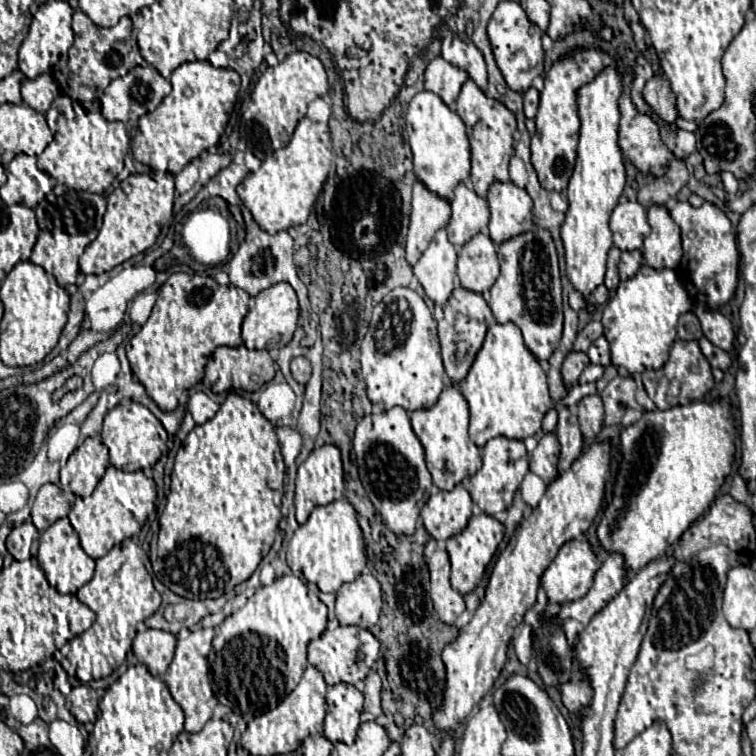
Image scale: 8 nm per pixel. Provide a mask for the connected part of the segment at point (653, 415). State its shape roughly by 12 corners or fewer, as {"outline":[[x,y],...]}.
{"outline":[[731,404],[645,412],[597,538],[629,572],[671,550],[735,456]]}

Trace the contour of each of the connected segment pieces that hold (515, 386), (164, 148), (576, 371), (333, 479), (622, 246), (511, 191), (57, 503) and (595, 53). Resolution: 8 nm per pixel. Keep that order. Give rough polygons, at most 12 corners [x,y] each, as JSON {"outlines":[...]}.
{"outlines":[[[493,324],[467,378],[471,440],[541,432],[547,376],[515,324]],[[195,60],[143,118],[135,160],[177,174],[215,146],[239,74]],[[569,352],[563,362],[563,378],[573,386],[589,366],[585,352]],[[325,444],[297,472],[297,522],[343,498],[341,452]],[[619,202],[609,220],[619,250],[639,250],[651,232],[639,202]],[[513,182],[489,188],[495,244],[533,228],[533,200]],[[45,484],[33,506],[37,530],[69,514],[57,484]],[[577,50],[545,76],[531,164],[545,190],[575,166],[575,90],[615,58]]]}

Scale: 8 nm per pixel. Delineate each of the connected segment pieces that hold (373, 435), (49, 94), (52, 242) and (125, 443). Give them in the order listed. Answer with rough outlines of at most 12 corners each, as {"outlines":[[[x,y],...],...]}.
{"outlines":[[[409,414],[365,416],[353,444],[363,488],[411,536],[433,482]],[[51,74],[23,80],[27,106],[45,114],[59,96]],[[51,192],[35,208],[31,262],[75,284],[105,198]],[[143,404],[109,410],[101,440],[110,465],[151,468],[167,450]]]}

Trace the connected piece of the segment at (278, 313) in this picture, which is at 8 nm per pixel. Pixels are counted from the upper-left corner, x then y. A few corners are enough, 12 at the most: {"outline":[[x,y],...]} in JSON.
{"outline":[[263,290],[243,320],[251,350],[283,348],[299,320],[295,290]]}

